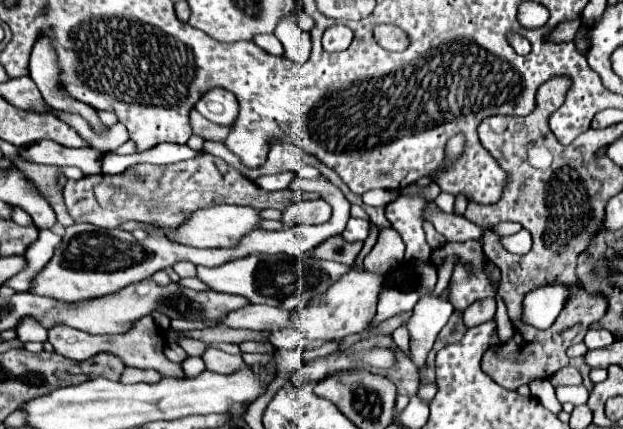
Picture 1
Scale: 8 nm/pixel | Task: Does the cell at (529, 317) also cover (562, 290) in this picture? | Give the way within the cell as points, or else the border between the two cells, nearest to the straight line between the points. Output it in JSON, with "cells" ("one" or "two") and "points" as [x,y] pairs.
{"cells":"one","points":[[548,309]]}

